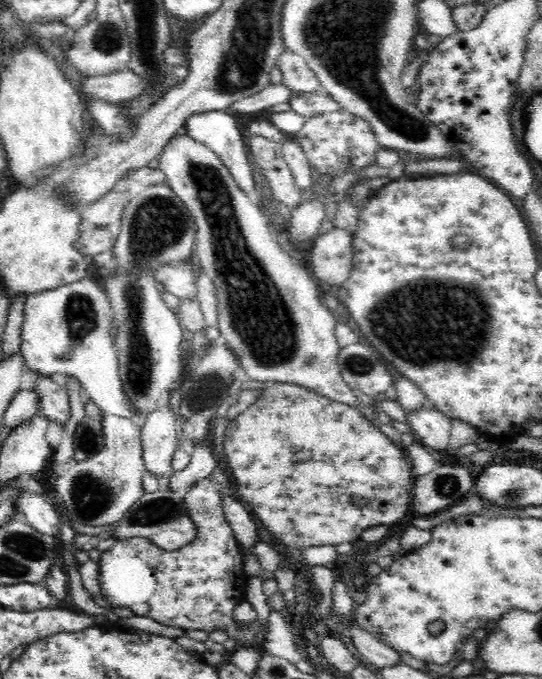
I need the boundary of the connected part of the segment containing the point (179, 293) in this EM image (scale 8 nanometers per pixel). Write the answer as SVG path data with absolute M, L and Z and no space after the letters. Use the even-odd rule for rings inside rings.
M189 262L170 264L156 268L154 277L161 284L163 291L168 291L181 299L196 298L198 285L192 275L192 265Z

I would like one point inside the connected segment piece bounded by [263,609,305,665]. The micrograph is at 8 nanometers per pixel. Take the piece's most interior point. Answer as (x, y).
(279, 641)

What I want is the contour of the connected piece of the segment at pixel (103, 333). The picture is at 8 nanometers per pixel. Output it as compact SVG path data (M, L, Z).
M84 277L58 288L29 294L24 312L20 352L30 372L76 377L88 398L104 413L120 415L139 424L146 420L146 415L138 413L124 393L113 340L114 330L111 329L113 311L107 294L94 280Z

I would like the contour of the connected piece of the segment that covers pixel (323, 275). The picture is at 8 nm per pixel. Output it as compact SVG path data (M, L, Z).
M333 226L323 229L311 249L314 276L331 286L344 284L352 270L352 244L352 232Z

